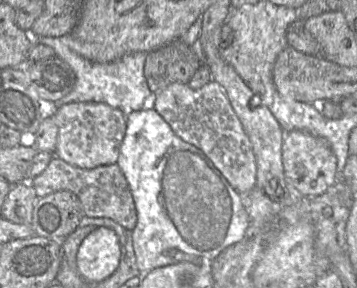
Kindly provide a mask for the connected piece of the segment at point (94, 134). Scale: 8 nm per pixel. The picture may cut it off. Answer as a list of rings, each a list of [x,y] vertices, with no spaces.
[[[71,102],[58,109],[47,110],[58,127],[55,156],[83,169],[117,162],[127,127],[127,115],[118,108],[99,102]]]

